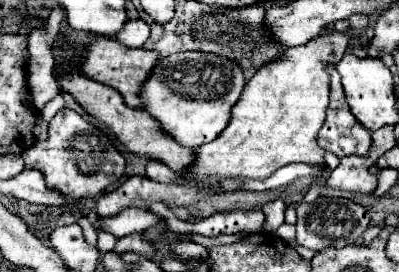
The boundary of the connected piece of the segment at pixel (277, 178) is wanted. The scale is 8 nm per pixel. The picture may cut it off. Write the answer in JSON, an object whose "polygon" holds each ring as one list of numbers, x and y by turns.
{"polygon":[[288,164,284,168,278,168,266,180,244,180,244,182,238,180,238,184,244,190,258,190,258,192,260,190,274,190,274,188,286,186,292,180,302,178,302,176,318,176,320,170,326,170,326,164,316,164,316,166,310,166,310,164]]}

